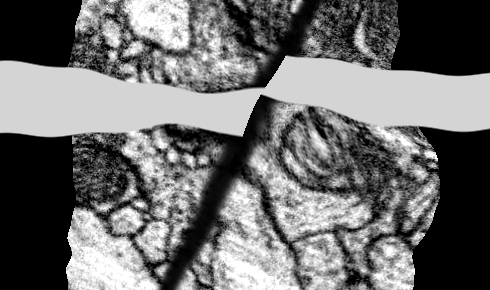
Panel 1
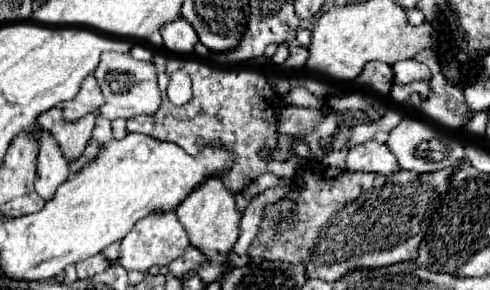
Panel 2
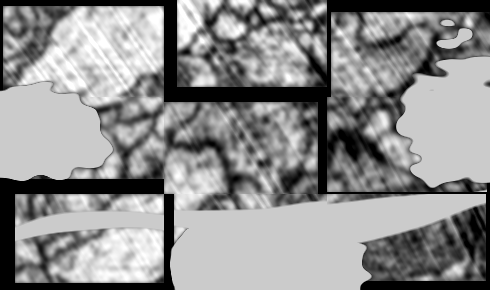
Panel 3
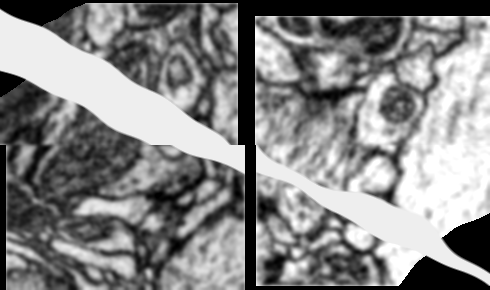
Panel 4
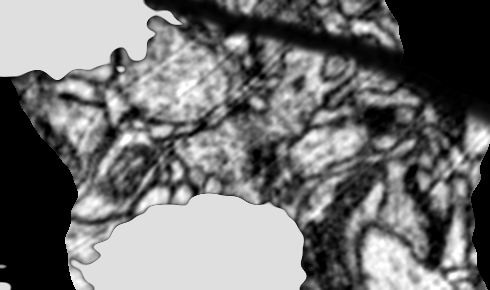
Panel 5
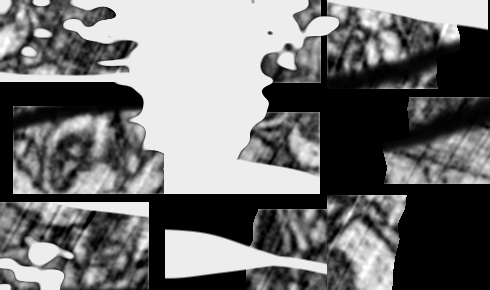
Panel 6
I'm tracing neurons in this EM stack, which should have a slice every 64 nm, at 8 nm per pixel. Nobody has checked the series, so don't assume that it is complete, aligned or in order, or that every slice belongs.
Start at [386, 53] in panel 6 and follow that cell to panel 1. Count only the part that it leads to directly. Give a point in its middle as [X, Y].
[126, 220]

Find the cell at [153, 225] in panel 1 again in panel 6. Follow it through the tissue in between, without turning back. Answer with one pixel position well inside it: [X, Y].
[371, 15]

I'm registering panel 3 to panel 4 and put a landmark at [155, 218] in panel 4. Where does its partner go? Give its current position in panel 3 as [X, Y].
[382, 124]

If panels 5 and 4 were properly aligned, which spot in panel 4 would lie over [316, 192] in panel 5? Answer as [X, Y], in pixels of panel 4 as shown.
[320, 55]

